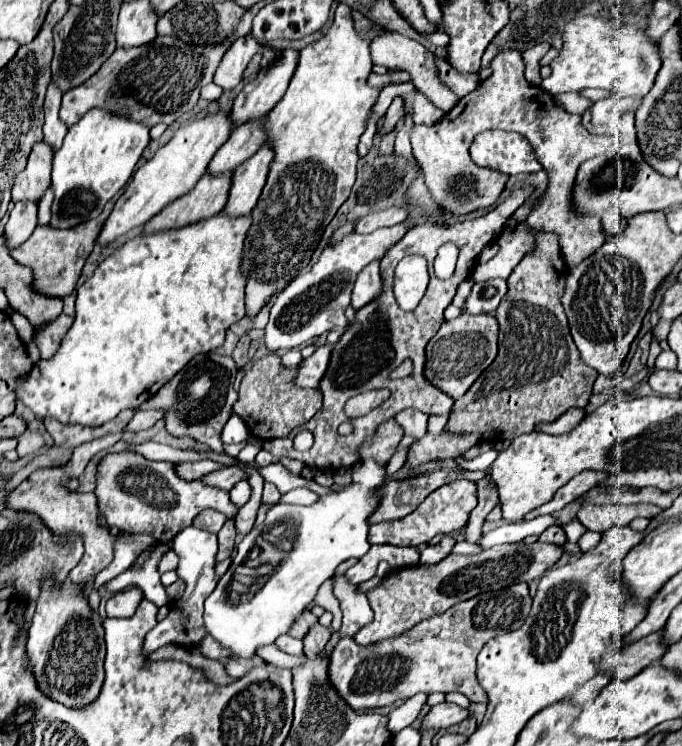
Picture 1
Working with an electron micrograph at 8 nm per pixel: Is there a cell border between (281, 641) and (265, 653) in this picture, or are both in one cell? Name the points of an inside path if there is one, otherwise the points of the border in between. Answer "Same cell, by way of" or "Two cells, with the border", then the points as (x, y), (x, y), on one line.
Two cells, with the border (274, 643), (282, 652), (285, 652), (286, 654), (294, 655), (297, 657), (303, 655)

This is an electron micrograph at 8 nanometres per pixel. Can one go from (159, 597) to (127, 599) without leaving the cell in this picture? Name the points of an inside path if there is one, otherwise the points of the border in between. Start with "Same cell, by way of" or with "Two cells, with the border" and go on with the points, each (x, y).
Two cells, with the border (114, 593), (121, 592), (122, 590), (128, 589), (129, 587), (138, 587), (142, 589), (142, 592), (145, 592), (146, 598)

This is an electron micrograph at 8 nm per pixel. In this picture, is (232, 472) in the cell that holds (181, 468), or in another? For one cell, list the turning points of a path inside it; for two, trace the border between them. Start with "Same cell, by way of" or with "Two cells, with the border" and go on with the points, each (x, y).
Two cells, with the border (201, 481), (201, 479), (204, 479), (204, 476), (207, 476), (208, 474), (215, 472), (216, 470), (222, 470), (222, 468), (226, 467)

